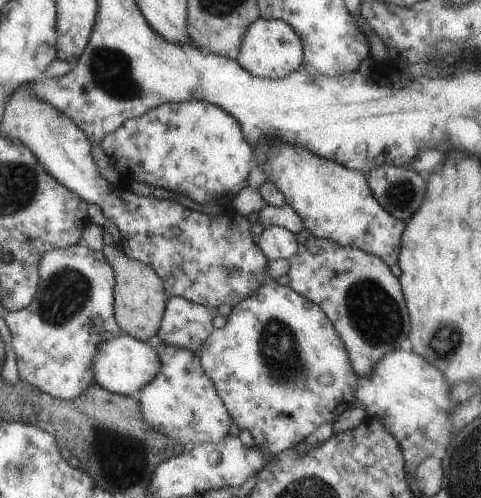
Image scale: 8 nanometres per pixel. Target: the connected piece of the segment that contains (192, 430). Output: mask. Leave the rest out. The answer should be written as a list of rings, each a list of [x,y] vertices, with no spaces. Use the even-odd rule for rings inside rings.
[[[172,345],[160,346],[158,352],[160,372],[140,392],[131,395],[139,402],[142,418],[154,430],[182,443],[186,448],[206,441],[221,441],[229,434],[233,420],[211,378],[204,372],[198,354]]]

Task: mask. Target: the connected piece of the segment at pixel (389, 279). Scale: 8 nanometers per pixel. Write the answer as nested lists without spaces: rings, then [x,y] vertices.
[[[308,229],[297,235],[298,250],[290,258],[288,286],[304,298],[318,305],[330,319],[349,354],[352,368],[358,377],[366,377],[373,372],[375,365],[386,353],[394,349],[407,348],[409,335],[409,312],[401,289],[399,278],[378,256],[356,247],[340,246],[328,239],[315,237]]]

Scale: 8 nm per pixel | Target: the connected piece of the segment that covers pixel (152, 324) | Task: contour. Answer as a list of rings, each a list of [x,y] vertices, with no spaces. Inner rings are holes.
[[[105,244],[102,252],[114,271],[113,309],[122,333],[141,341],[152,338],[158,332],[167,306],[168,296],[165,294],[162,279],[150,266],[126,256],[118,246]]]

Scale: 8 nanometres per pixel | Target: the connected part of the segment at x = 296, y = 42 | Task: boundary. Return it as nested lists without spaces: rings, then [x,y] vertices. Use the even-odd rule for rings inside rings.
[[[259,16],[244,33],[235,59],[244,70],[254,76],[281,79],[302,68],[303,44],[294,27],[280,19],[263,19]]]

